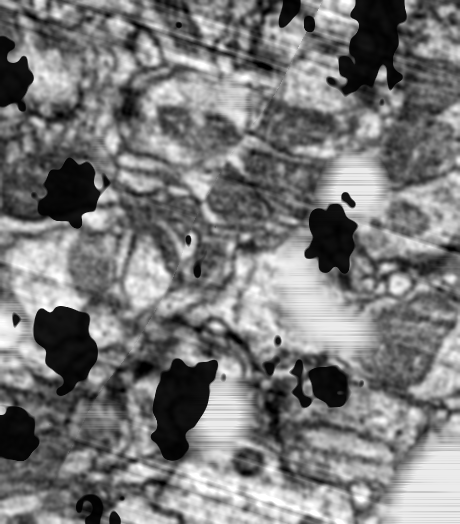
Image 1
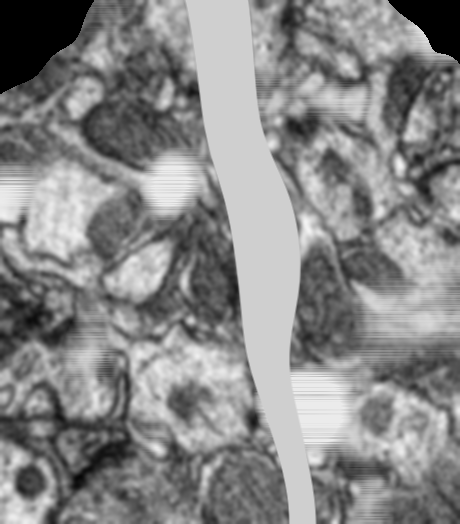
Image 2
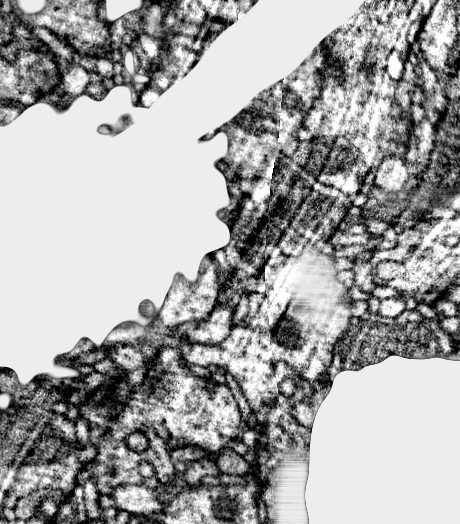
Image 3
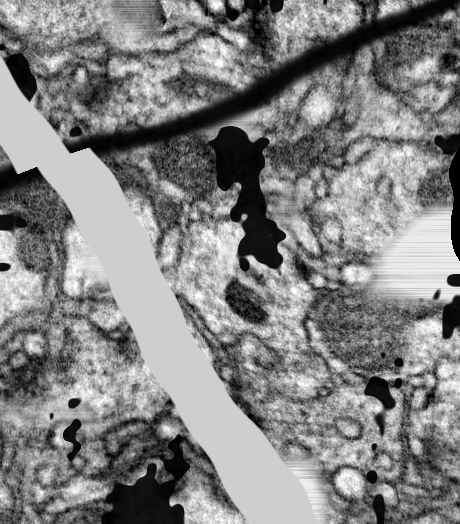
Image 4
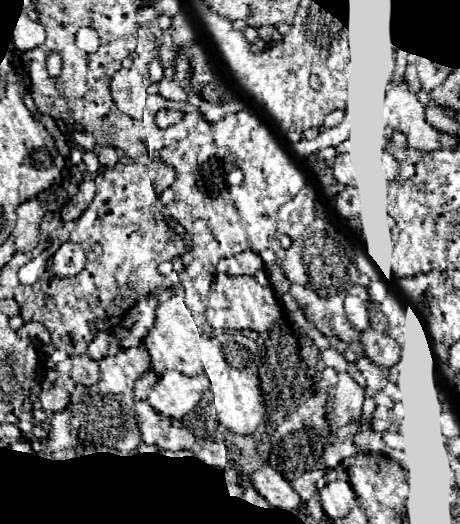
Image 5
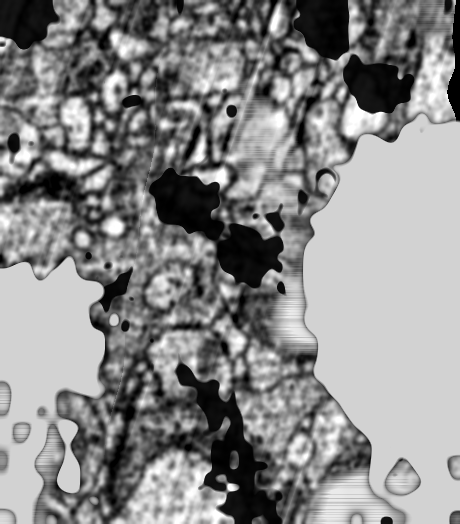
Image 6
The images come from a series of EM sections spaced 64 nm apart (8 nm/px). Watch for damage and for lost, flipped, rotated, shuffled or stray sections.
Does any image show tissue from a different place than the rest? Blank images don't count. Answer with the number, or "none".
6

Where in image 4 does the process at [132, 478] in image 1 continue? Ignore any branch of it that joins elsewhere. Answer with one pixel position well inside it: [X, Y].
[81, 491]

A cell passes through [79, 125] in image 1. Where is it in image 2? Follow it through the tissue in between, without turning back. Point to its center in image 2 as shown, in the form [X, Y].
[183, 118]

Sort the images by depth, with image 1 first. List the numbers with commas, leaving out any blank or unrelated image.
1, 2, 3, 4, 5

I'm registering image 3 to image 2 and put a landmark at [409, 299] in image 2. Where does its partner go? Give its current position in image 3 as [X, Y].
[371, 159]

